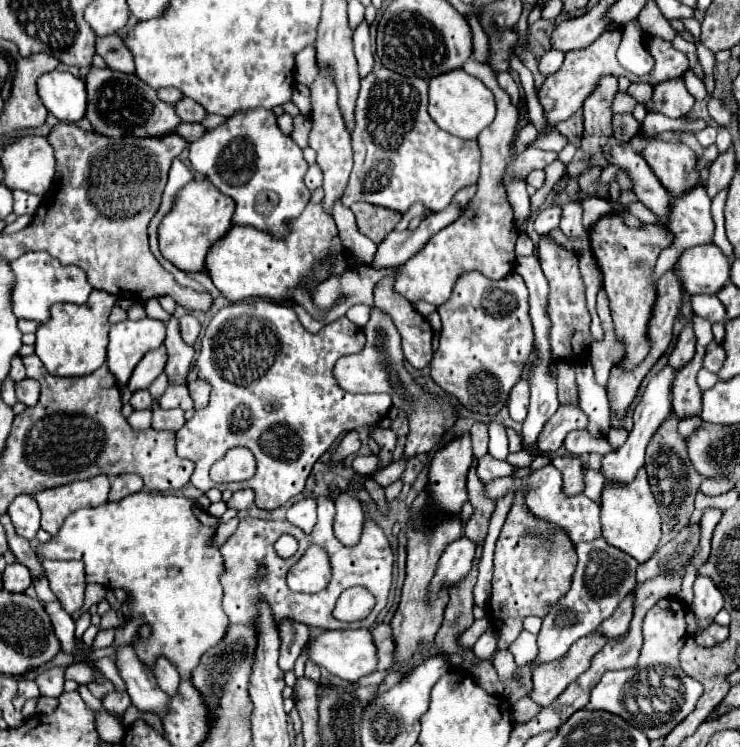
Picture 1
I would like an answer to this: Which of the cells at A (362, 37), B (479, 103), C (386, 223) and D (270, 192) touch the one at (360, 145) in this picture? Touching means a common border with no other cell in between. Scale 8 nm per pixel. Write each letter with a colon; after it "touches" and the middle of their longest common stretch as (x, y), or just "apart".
A: touches (367, 73)
B: touches (437, 123)
C: touches (377, 205)
D: apart

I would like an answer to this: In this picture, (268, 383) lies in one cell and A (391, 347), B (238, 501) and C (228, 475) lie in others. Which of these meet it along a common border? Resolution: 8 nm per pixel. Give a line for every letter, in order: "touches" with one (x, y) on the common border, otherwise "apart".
A: touches (357, 392)
B: touches (250, 489)
C: touches (224, 455)

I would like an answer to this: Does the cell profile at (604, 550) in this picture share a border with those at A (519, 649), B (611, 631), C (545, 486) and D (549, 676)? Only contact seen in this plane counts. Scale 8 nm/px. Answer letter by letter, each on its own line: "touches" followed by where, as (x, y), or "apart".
A: touches (537, 649)
B: touches (616, 608)
C: touches (587, 541)
D: touches (567, 651)

